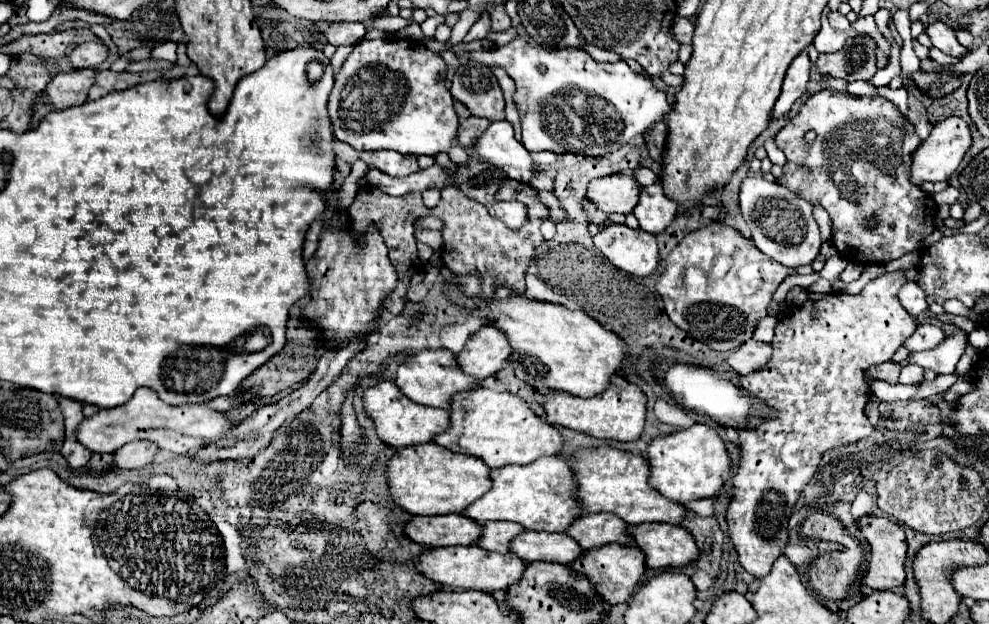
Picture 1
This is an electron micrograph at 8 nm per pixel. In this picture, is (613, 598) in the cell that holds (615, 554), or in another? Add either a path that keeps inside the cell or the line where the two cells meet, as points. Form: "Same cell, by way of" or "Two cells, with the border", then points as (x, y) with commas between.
Same cell, by way of (606, 581)

